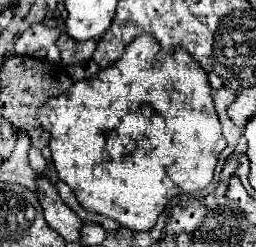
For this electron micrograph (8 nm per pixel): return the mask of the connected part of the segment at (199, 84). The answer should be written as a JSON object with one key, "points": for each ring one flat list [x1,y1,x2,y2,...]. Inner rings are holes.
{"points":[[140,35,136,37,124,51,124,55,110,65,108,69,102,69,98,75,82,79,78,83,72,85,70,91,66,91,64,95,50,99,42,109,40,109,40,123,44,127,44,131,50,133,50,151,52,151,52,159,56,165,56,173,58,177,68,183,68,187,74,191,78,203,86,209,86,211,94,211,98,215,110,217,114,221,118,221,122,227,130,229,130,231,150,231,156,225,158,215,162,213,162,207,168,199,176,197,178,193,194,193,204,189,214,175,214,167,218,161,220,151,226,147,226,141,222,137,222,129,220,129,220,121,214,109,214,97,212,97,212,87,206,79,204,69,182,49,178,49,176,53,164,53,160,43,156,39,152,39,152,35]]}

